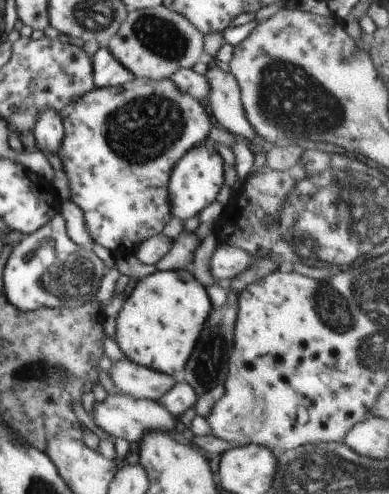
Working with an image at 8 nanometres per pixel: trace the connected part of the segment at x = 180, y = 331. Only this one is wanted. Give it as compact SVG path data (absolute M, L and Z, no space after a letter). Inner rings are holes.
M156 270L138 280L136 287L126 297L116 322L115 342L125 357L138 365L180 377L212 308L206 288L194 277L192 271Z

